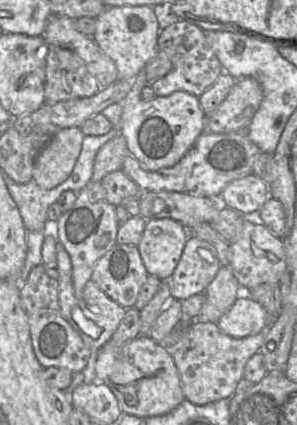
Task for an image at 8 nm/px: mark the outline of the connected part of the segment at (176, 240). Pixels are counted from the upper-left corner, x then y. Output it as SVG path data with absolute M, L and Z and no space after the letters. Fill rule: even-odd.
M147 220L137 245L147 272L160 280L170 280L189 236L189 230L176 220Z

